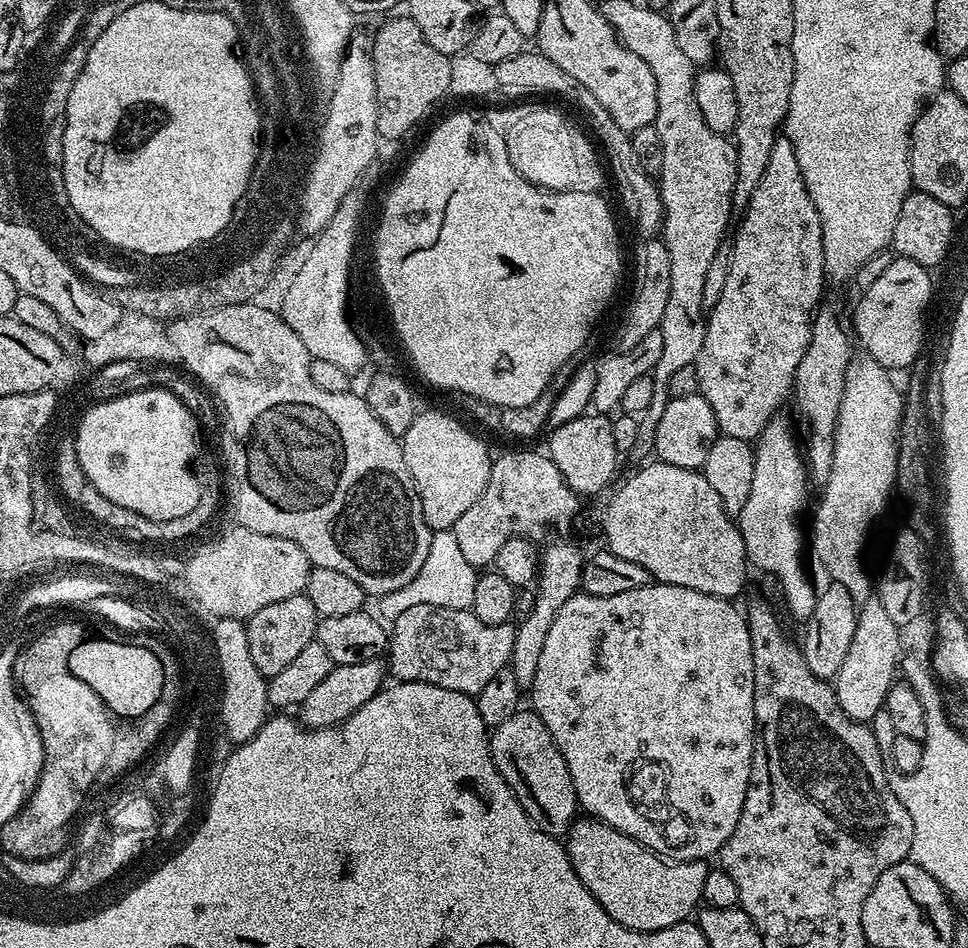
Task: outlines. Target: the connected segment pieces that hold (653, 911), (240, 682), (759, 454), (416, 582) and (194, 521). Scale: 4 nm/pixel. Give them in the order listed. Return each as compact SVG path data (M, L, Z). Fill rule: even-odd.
M591 818L577 819L568 831L566 837L566 847L568 857L574 866L574 874L594 894L598 906L614 918L622 926L626 926L635 932L657 932L666 930L666 926L683 924L689 919L688 916L697 911L698 905L703 901L702 886L706 882L706 874L709 865L703 860L677 860L675 862L663 857L657 856L650 848L638 843L634 838L614 830L608 824L603 824L600 820Z
M242 620L215 621L210 640L219 645L220 661L223 661L224 676L227 677L227 693L224 695L224 720L228 723L228 739L233 745L245 744L258 734L270 715L268 702L268 680L254 666L250 658L250 642L246 638L246 624Z
M783 418L770 421L755 441L754 451L754 483L746 506L738 514L744 555L753 569L761 568L780 583L789 612L799 622L807 622L814 614L818 595L806 567L806 532L800 529L799 520L808 500L810 477L793 425L791 428Z
M451 529L433 531L429 553L422 568L411 582L400 590L391 591L377 599L377 615L385 621L396 620L406 609L418 605L444 606L446 609L471 609L474 600L474 586L478 572L475 565L463 557L462 550Z
M68 435L64 437L58 444L56 454L54 456L54 470L56 472L56 486L61 494L61 497L67 502L71 502L82 511L86 512L96 521L116 530L125 530L132 532L135 526L142 530L150 530L154 534L158 534L158 544L160 544L160 534L164 536L164 544L172 544L175 540L189 539L188 530L193 535L197 535L206 522L212 517L215 517L217 510L212 507L212 504L220 504L220 502L198 502L198 506L194 510L190 510L189 514L184 514L180 518L154 520L146 518L144 515L138 514L136 511L128 510L124 506L119 506L116 502L111 502L108 498L102 498L102 494L94 488L92 484L87 483L85 474L78 463L76 441Z

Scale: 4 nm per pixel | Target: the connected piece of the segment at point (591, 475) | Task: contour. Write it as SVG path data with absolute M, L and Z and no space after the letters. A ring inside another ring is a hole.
M585 414L565 422L547 433L547 455L552 457L554 466L562 474L562 478L573 492L581 498L600 492L612 480L616 472L618 453L614 446L614 430L612 420L604 414Z

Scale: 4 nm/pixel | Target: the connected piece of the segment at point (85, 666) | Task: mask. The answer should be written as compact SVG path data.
M83 639L81 644L70 654L68 665L72 673L112 712L119 716L141 716L154 702L158 702L162 684L160 667L154 663L154 657L149 652L141 650L140 646L120 648L119 642L104 642L103 640Z

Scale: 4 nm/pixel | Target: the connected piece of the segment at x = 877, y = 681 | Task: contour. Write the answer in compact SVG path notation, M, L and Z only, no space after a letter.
M871 598L859 605L854 642L850 642L850 650L834 678L838 706L842 706L851 720L872 722L876 715L881 715L887 692L897 679L896 663L902 657L899 648L901 629L901 625L896 624L894 618L886 614L886 610L882 610L882 602L878 598Z

